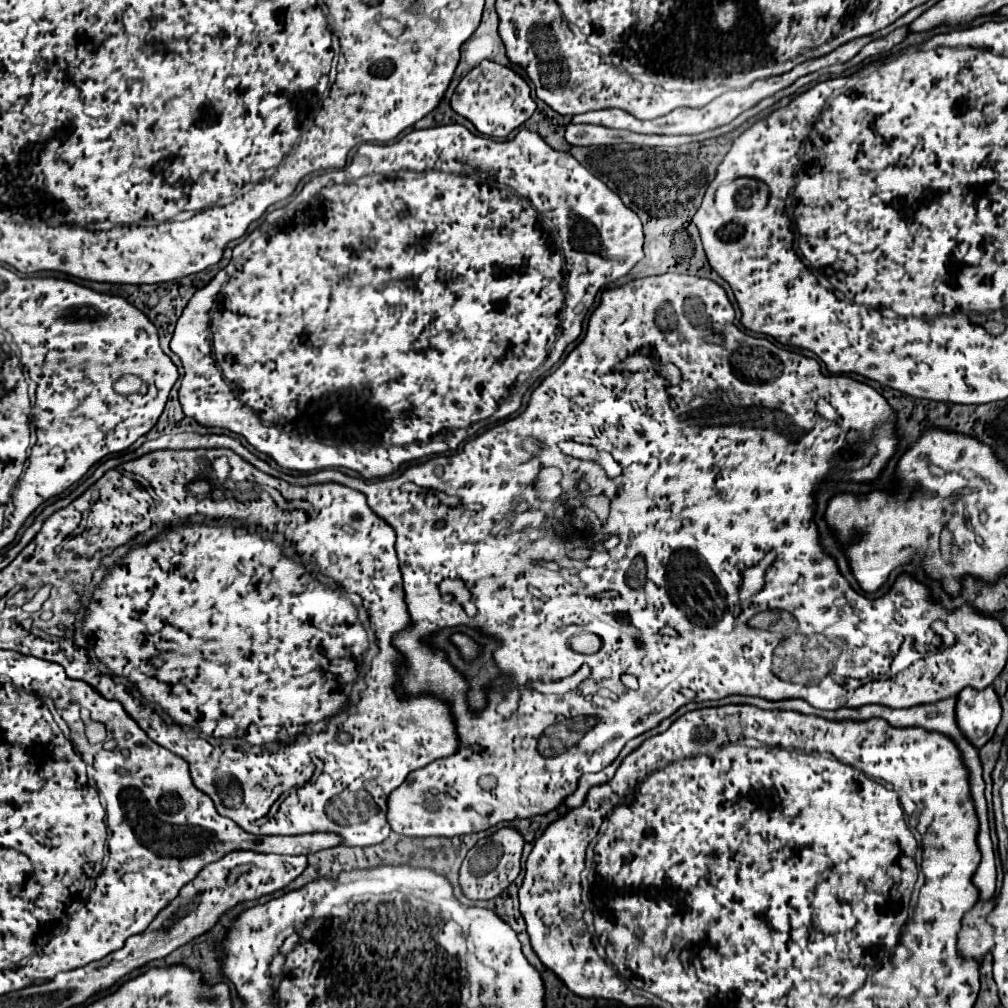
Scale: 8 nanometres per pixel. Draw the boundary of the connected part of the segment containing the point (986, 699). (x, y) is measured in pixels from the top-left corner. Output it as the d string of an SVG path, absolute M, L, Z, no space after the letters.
M967 687L957 697L957 723L967 739L979 749L993 737L1001 721L999 693L993 687L983 691Z

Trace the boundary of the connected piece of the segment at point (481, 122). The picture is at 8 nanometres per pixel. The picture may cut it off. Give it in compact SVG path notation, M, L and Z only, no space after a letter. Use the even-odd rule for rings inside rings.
M481 61L471 73L467 73L461 83L457 85L453 97L451 97L451 107L469 119L479 133L487 137L497 137L503 139L507 137L513 129L517 129L521 123L525 123L533 111L535 111L535 101L531 99L531 89L527 81L515 73L513 69L499 65L495 61Z

